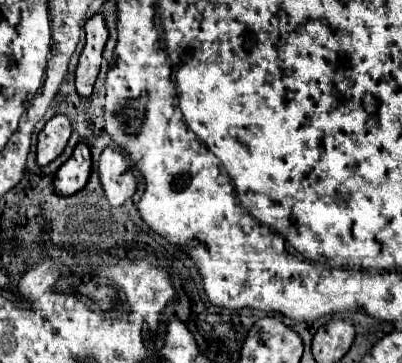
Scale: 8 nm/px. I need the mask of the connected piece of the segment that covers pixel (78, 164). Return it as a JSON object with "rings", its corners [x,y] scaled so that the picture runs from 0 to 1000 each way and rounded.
{"rings":[[[201,388],[182,427],[147,460],[137,477],[137,526],[147,537],[177,537],[197,526],[206,510],[216,510],[216,493],[226,482],[226,416],[221,405]]]}

